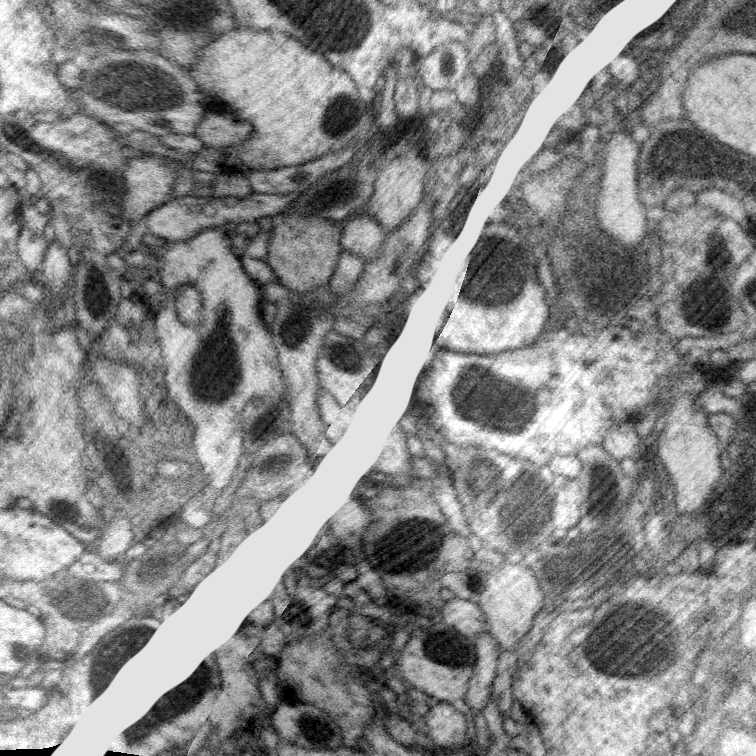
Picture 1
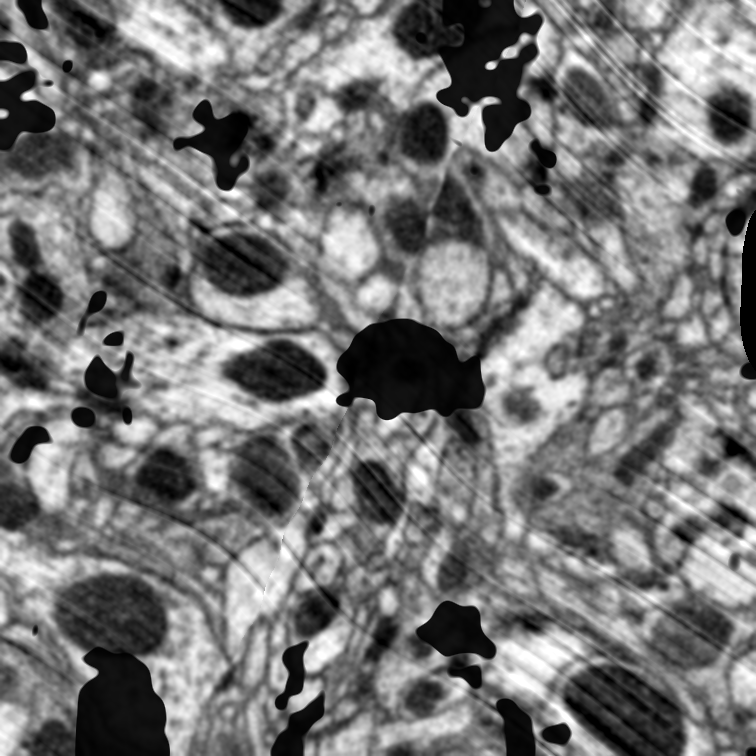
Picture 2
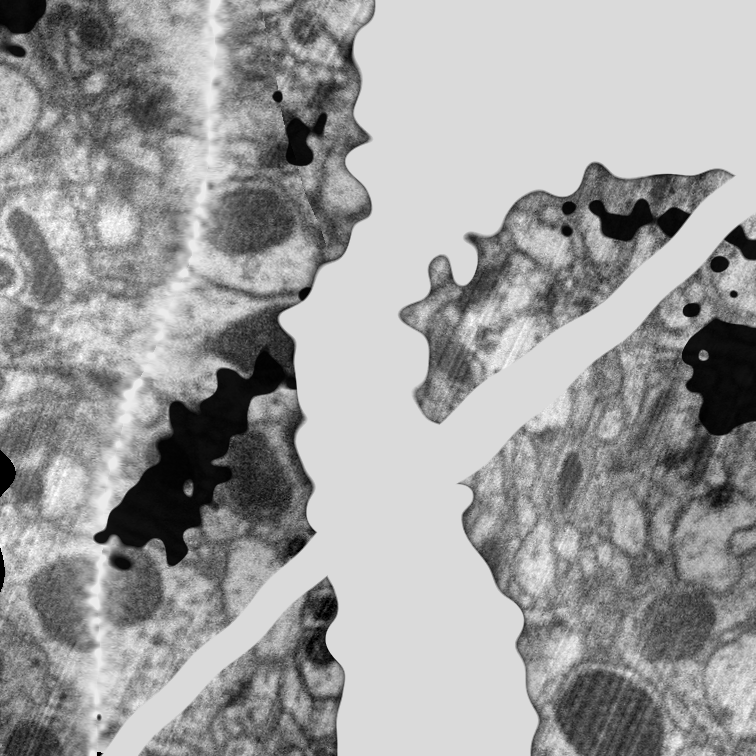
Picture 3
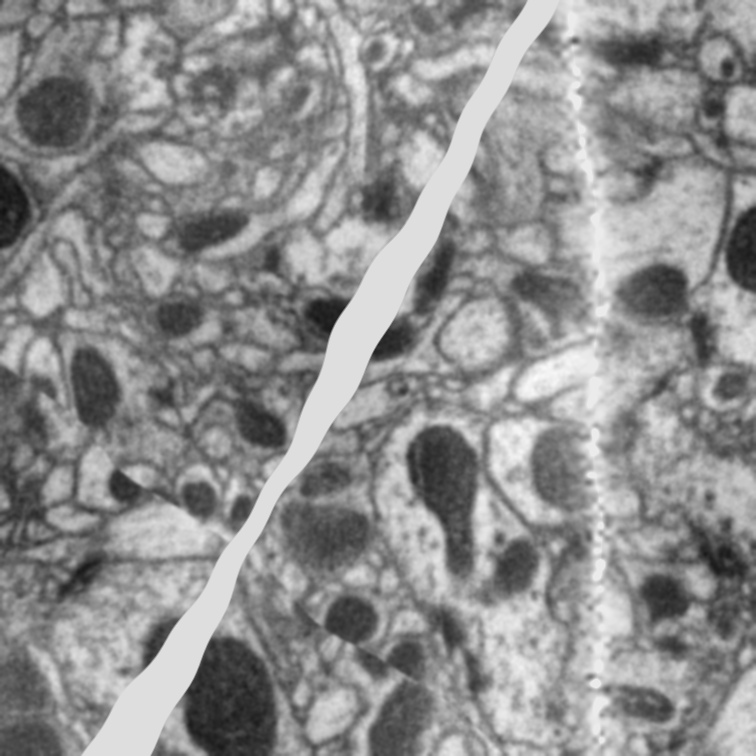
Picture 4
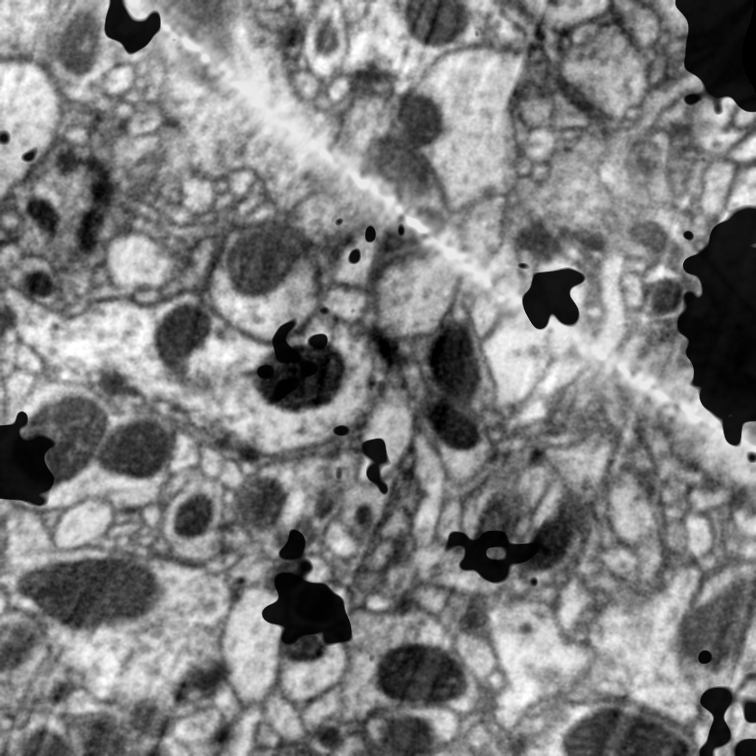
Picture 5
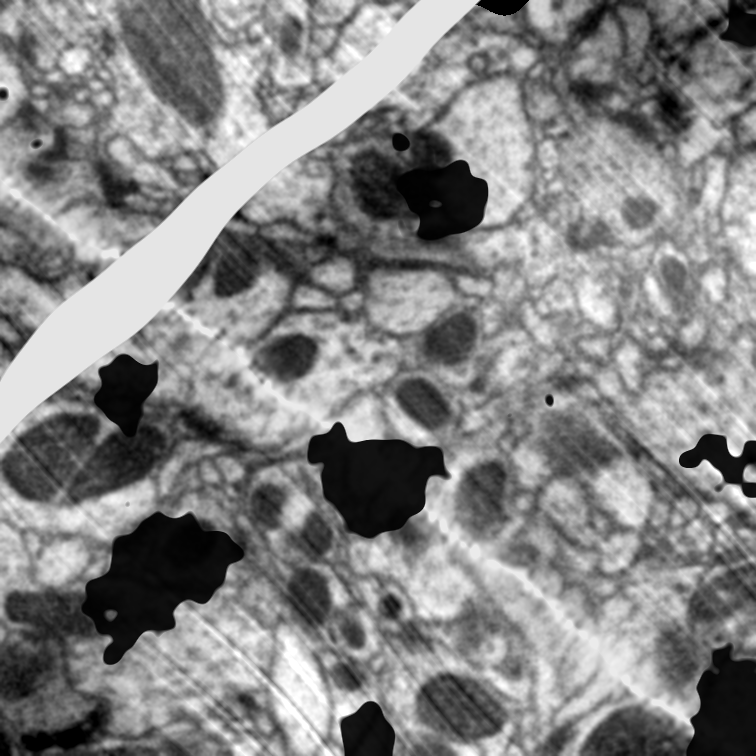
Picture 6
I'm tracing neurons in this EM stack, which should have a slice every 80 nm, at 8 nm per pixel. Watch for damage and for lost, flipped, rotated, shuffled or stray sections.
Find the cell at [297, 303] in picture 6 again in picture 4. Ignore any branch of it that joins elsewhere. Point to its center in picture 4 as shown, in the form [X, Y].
[483, 395]

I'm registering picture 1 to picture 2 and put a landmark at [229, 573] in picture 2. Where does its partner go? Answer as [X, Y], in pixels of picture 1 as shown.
[538, 595]

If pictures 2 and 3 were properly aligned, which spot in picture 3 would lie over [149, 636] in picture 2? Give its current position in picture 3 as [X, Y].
[144, 607]

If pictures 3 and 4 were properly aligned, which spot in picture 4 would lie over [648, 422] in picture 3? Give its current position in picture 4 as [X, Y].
[272, 128]

